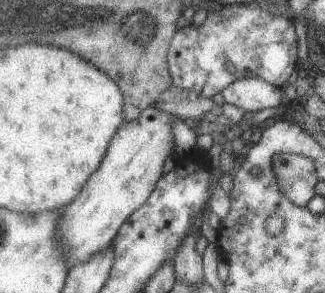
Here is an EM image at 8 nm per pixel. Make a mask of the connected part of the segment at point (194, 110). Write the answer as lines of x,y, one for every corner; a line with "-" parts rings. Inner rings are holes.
175,84
166,90
155,104
157,108
170,112
175,117
201,118
201,120
209,118
209,112
215,105
220,105
219,99
199,96
196,92
183,90

